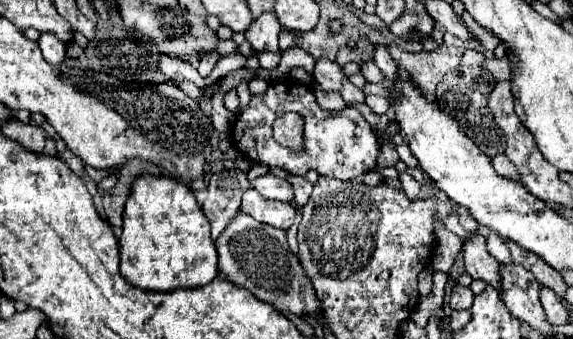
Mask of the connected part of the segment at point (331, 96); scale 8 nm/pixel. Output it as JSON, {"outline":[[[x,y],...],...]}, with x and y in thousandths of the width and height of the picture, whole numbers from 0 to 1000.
{"outline":[[[551,265],[548,271],[555,289],[555,307],[562,324],[597,324],[604,313],[604,301],[597,295],[597,283],[590,271],[565,271],[565,265]]]}

